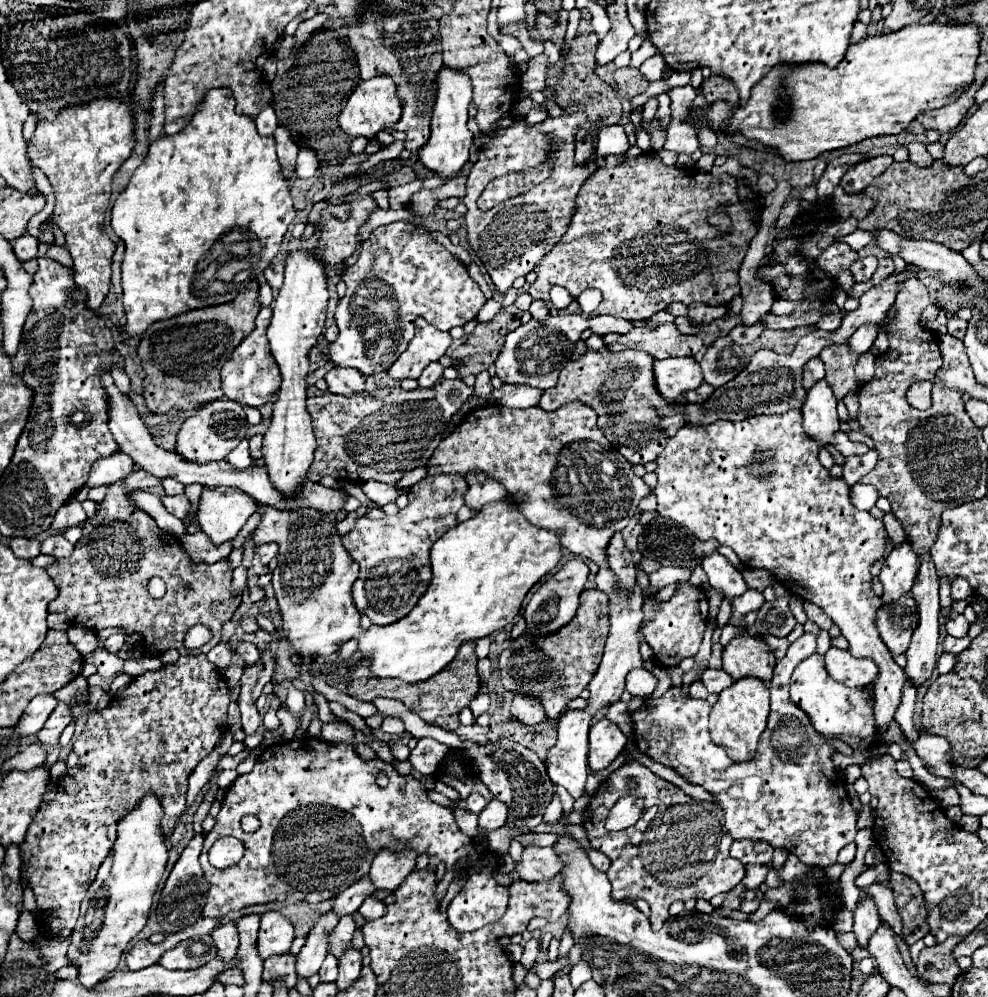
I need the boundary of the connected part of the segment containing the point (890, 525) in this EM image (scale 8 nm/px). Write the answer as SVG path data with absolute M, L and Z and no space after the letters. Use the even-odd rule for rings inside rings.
M888 512L888 514L884 514L884 518L882 518L882 522L884 522L884 528L886 528L886 532L888 532L888 536L890 536L890 540L892 540L892 544L894 546L898 546L900 542L904 542L904 540L908 540L908 536L906 536L906 532L902 530L902 526L900 526L900 522L892 516L892 512Z

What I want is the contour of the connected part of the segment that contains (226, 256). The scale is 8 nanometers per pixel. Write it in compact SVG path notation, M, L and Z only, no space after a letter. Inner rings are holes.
M212 88L212 92L208 90L200 102L196 114L192 116L190 124L184 126L184 130L180 130L178 134L172 134L172 136L168 136L168 134L160 136L158 140L154 140L150 144L144 162L136 168L128 186L118 194L118 198L112 206L112 230L126 244L126 252L124 252L124 260L122 260L122 288L124 288L122 304L124 304L124 312L126 312L128 334L140 336L144 332L144 328L148 328L148 324L152 324L156 320L172 318L172 316L178 316L178 314L194 310L194 308L230 302L242 290L244 282L256 278L272 264L274 256L280 250L280 242L288 230L288 224L292 220L294 220L294 206L292 206L292 196L290 196L290 180L282 176L282 166L276 156L274 136L260 136L256 130L256 124L250 116L236 114L234 96L232 96L230 88ZM208 268L214 270L214 278L210 282L208 282Z

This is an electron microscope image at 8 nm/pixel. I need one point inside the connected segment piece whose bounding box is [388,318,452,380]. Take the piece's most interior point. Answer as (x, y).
(429, 344)

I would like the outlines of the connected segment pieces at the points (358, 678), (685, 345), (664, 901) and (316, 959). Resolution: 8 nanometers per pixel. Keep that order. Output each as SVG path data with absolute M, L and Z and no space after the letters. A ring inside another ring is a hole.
M476 642L464 644L464 648L460 648L460 652L456 654L456 660L452 660L452 664L448 664L448 668L444 668L444 672L438 672L436 676L432 676L432 680L413 684L404 684L402 680L376 680L368 672L368 664L364 664L364 660L360 660L358 666L350 674L348 694L362 700L362 702L372 702L376 696L400 700L408 710L418 714L424 722L436 724L436 726L442 726L442 728L454 732L460 726L460 720L458 720L460 710L470 706L472 698L480 690L480 676L476 670L478 658L476 658L474 648L476 648Z
M666 322L656 328L632 328L628 334L620 336L620 340L610 348L636 348L648 352L654 358L694 356L702 348L702 340L694 334L682 334L674 322Z
M638 762L624 764L604 780L584 812L584 828L590 846L612 860L606 874L612 884L614 900L644 898L652 910L650 922L654 932L668 920L668 908L672 902L688 898L712 900L716 894L734 888L746 874L744 864L728 854L732 836L728 836L728 830L724 828L722 808L716 802L698 802L686 796L678 786L662 780ZM630 778L638 784L648 784L648 796L644 798L646 808L634 826L610 832L604 822L614 800L630 792L626 784Z
M326 912L316 926L310 930L310 934L306 936L306 944L302 946L300 954L296 956L296 974L298 980L308 980L310 976L318 974L322 960L328 954L326 942L328 942L328 932L332 932L332 928L336 926L336 920L340 920L334 912Z

